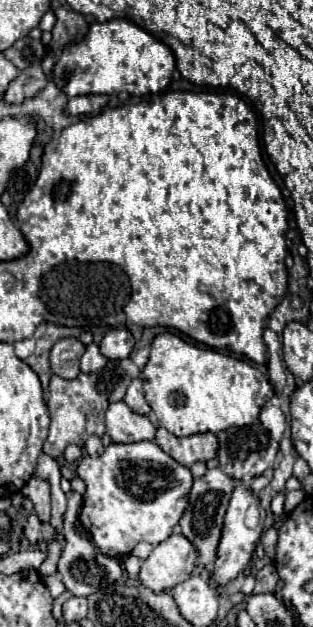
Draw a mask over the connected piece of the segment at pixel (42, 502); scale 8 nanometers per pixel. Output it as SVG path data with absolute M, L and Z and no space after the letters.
M31 477L21 493L31 499L37 517L47 523L51 515L51 485L41 477Z

